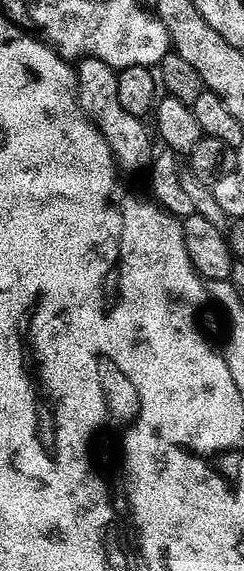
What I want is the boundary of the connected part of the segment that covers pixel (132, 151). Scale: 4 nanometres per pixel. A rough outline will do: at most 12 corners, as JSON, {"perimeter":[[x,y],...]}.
{"perimeter":[[78,58],[75,97],[124,174],[153,156],[144,118],[117,103],[117,72]]}

